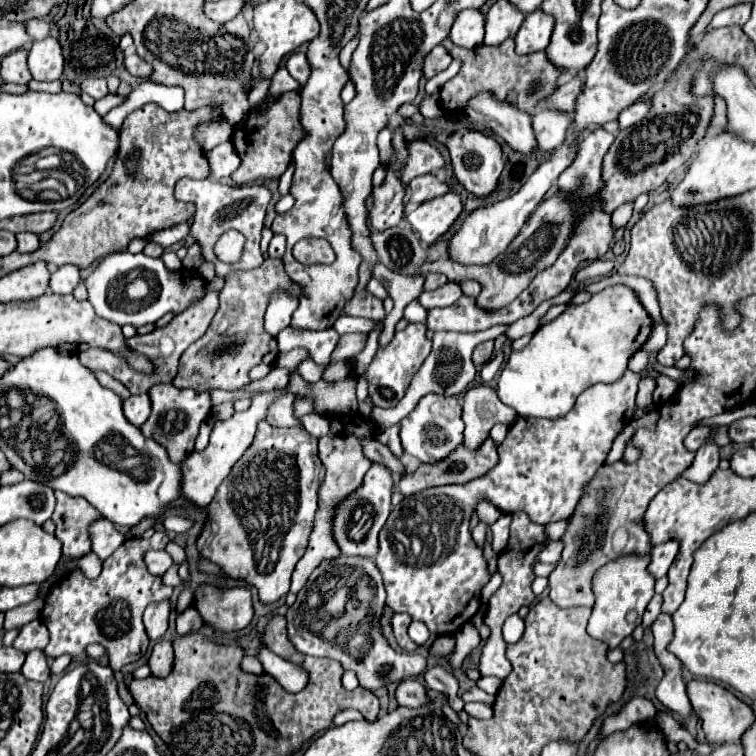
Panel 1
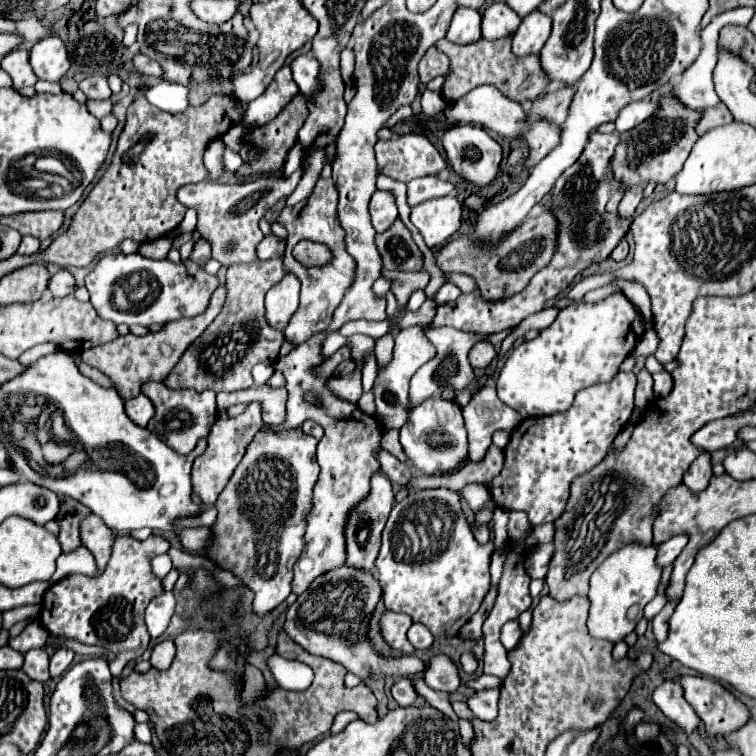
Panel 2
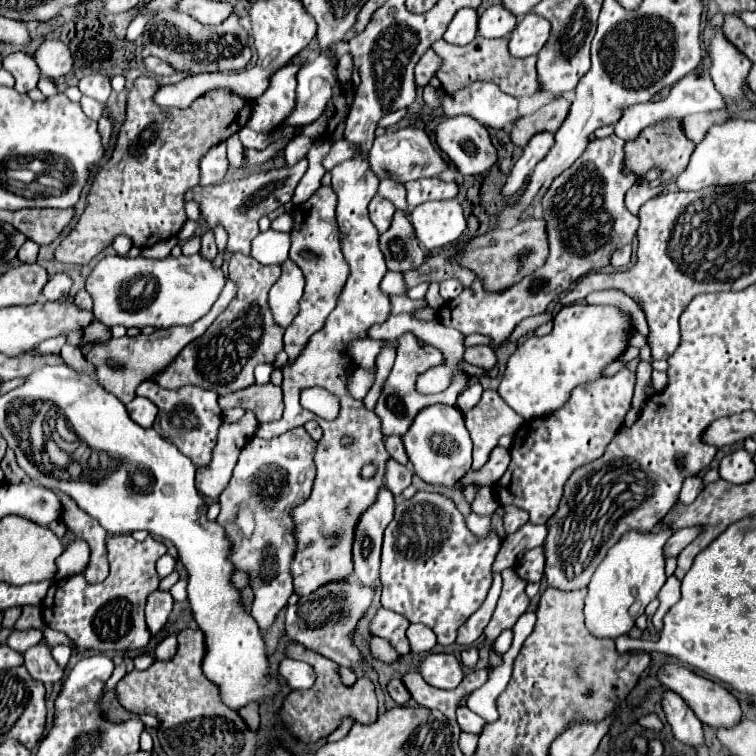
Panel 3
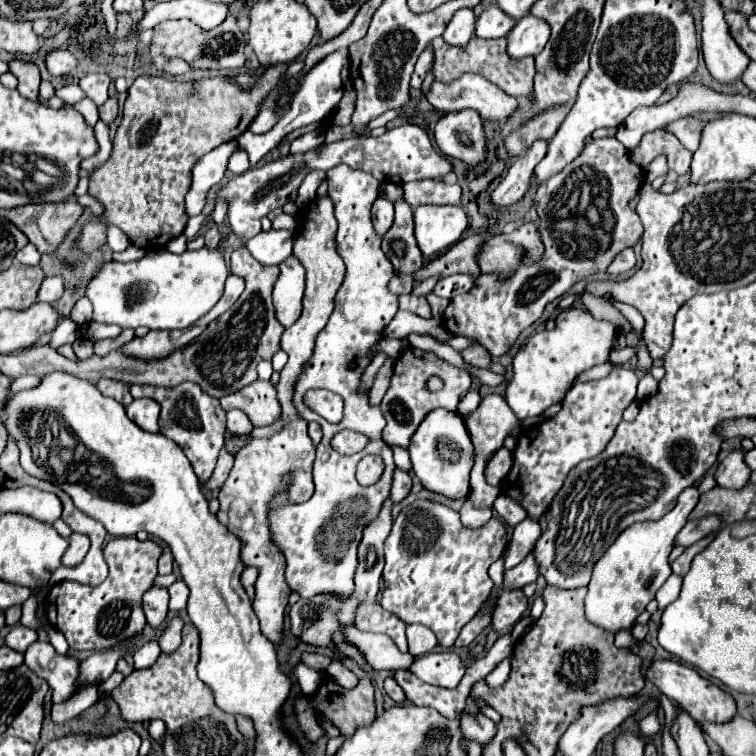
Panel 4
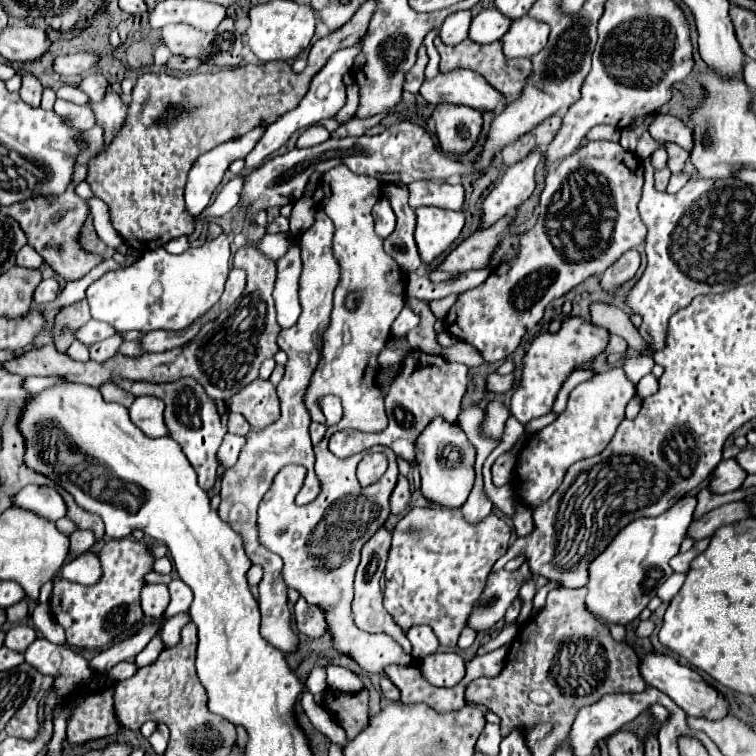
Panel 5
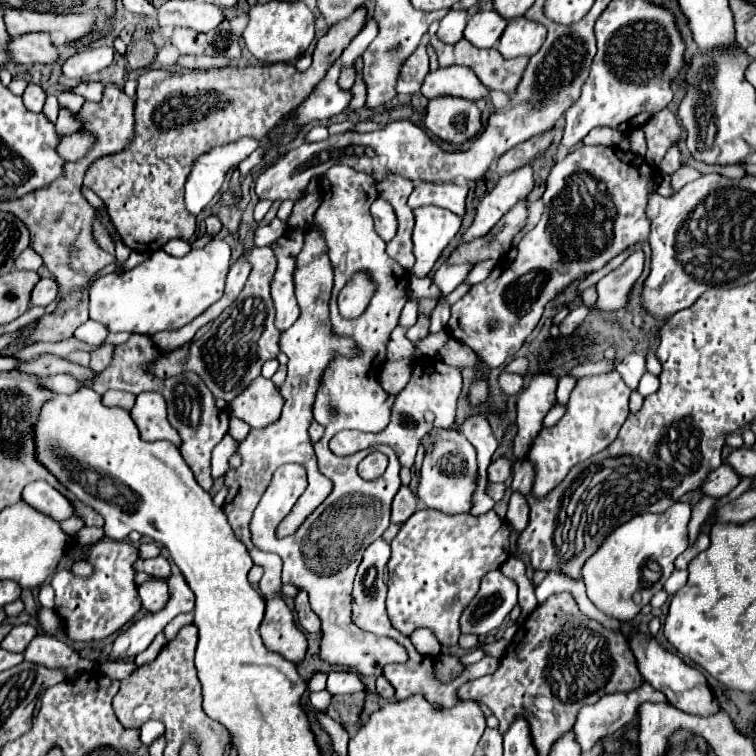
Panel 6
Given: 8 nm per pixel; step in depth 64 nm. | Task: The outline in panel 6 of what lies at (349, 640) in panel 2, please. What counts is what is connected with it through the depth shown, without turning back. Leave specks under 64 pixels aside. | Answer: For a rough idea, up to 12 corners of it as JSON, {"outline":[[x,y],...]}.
{"outline":[[298,588],[294,608],[306,632],[320,632],[320,618],[308,604],[308,592]]}

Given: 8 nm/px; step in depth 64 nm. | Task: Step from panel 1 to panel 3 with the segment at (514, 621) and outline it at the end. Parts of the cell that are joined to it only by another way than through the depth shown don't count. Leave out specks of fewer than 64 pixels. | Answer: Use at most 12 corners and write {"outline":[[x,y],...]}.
{"outline":[[512,630],[504,632],[494,642],[494,652],[502,656],[512,644]]}

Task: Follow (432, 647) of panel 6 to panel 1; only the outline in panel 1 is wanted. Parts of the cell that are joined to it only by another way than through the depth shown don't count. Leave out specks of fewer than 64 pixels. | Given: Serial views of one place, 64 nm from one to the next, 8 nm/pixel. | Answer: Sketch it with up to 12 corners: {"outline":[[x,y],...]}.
{"outline":[[412,622],[410,636],[418,646],[428,642],[430,632],[424,622]]}

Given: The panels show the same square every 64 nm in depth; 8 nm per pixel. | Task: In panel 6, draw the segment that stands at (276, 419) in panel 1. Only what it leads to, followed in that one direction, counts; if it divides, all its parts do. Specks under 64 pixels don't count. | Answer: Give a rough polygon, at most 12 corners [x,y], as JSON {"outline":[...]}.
{"outline":[[258,376],[230,402],[230,416],[250,428],[280,418],[276,384]]}

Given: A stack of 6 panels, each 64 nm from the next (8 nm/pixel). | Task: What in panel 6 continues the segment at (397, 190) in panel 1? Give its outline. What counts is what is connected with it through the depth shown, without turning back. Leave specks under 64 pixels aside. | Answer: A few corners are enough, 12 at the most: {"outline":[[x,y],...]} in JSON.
{"outline":[[384,198],[374,200],[370,212],[384,242],[396,236],[396,214]]}

